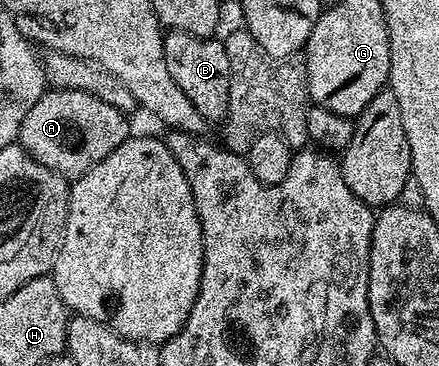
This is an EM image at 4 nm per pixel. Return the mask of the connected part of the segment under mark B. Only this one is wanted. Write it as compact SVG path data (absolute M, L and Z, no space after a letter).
M172 30L163 35L163 59L165 68L169 68L169 76L189 96L193 108L201 112L201 116L209 124L222 123L229 108L229 55L225 52L222 41L212 36L202 38L192 34L184 34L181 30Z

